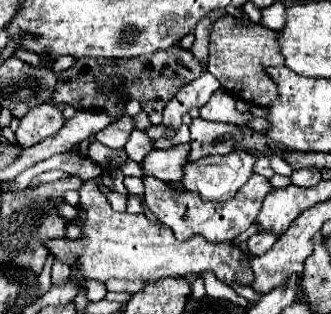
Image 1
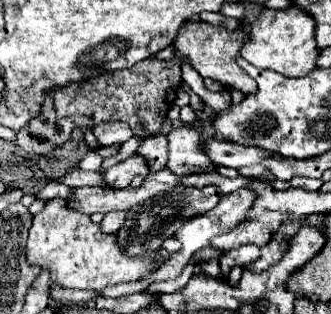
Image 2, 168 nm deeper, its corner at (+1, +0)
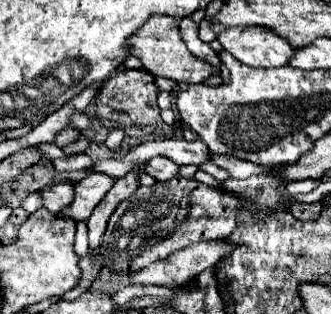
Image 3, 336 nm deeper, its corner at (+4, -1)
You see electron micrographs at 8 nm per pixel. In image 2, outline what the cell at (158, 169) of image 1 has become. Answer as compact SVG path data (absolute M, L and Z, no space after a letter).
M134 155L132 159L126 159L126 161L110 167L110 169L106 169L102 179L110 189L124 189L126 185L130 185L134 175L142 175L142 177L150 175L150 169L148 169L146 161L142 157L138 157L138 155Z

